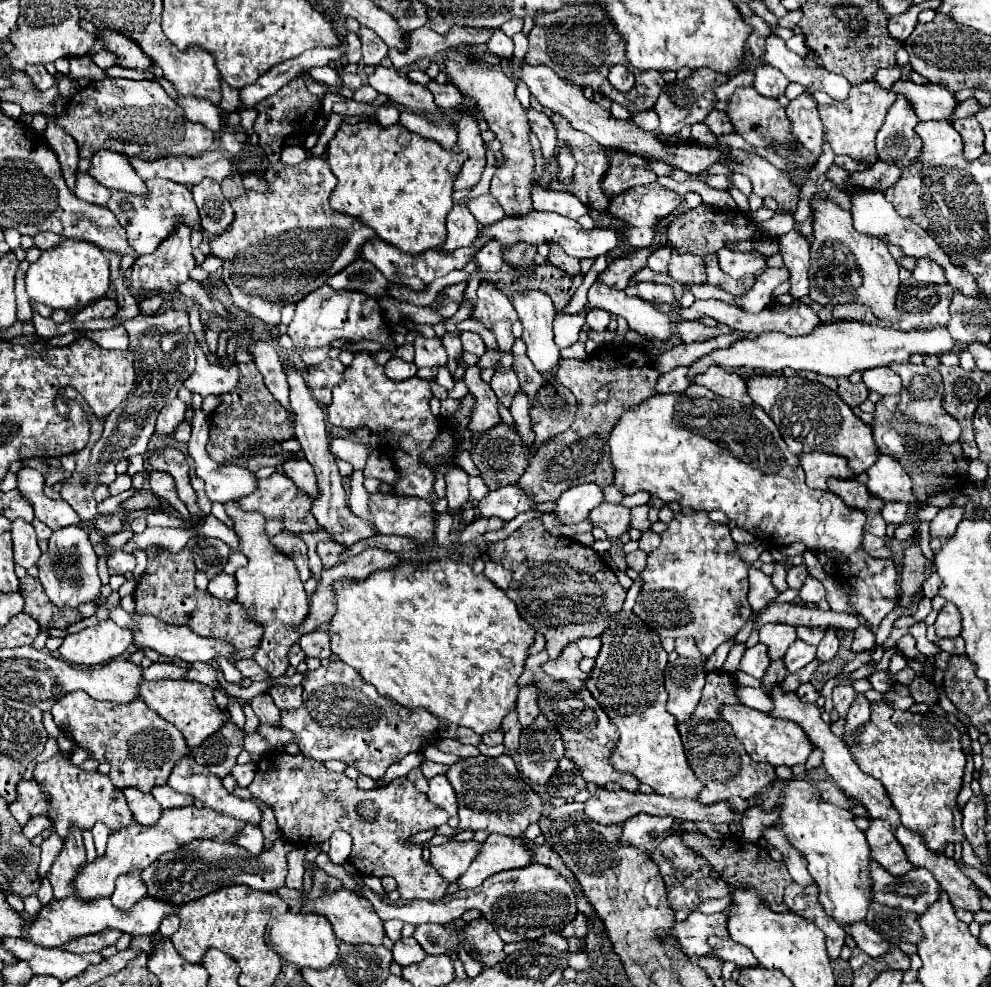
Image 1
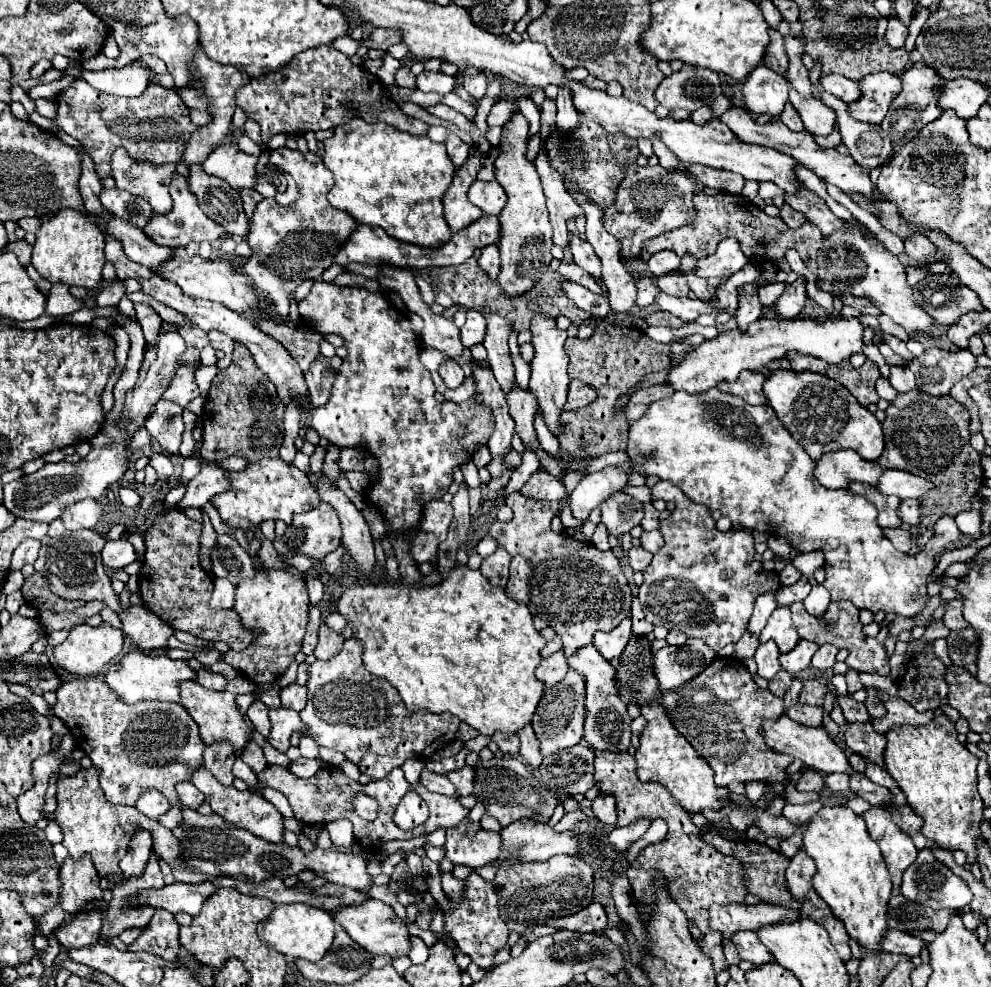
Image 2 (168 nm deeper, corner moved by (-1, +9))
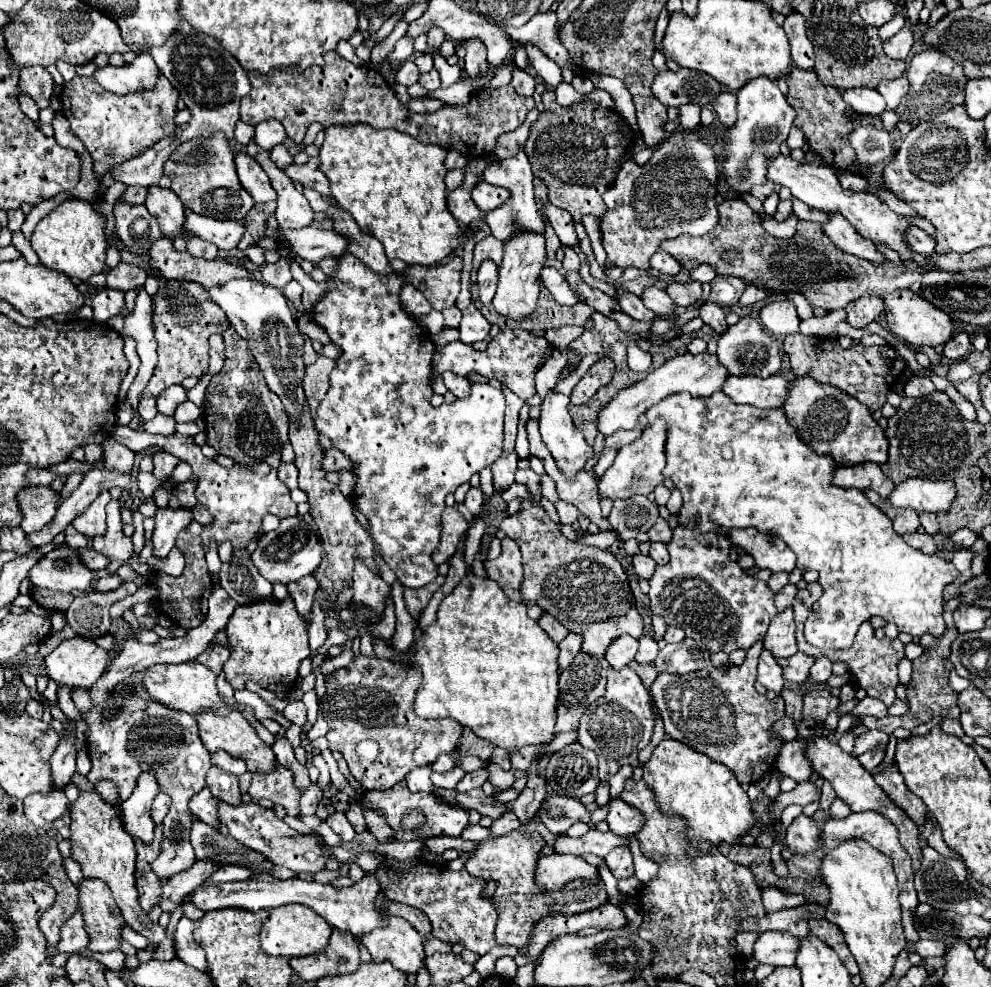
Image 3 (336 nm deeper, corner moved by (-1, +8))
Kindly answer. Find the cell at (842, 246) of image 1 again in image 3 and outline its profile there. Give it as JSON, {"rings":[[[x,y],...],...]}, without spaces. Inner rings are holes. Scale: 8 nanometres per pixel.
{"rings":[[[899,291],[899,293],[895,293],[895,299],[893,297],[885,297],[885,309],[887,309],[885,317],[887,317],[889,331],[893,335],[897,335],[899,339],[911,343],[911,345],[937,347],[937,345],[945,345],[955,335],[955,325],[953,325],[951,317],[947,313],[939,311],[929,301],[917,297],[915,293]]]}

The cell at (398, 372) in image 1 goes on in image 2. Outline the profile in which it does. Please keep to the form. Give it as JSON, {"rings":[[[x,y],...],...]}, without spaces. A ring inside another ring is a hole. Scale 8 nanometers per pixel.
{"rings":[[[423,346],[423,348],[421,348],[421,354],[419,354],[421,364],[423,364],[429,372],[435,372],[435,370],[439,368],[439,364],[443,362],[443,358],[447,358],[447,354],[441,354],[439,350],[433,350],[433,348],[427,348],[427,346]]]}

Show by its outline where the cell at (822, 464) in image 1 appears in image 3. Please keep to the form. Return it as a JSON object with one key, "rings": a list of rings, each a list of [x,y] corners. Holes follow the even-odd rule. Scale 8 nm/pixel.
{"rings":[[[861,463],[855,467],[839,467],[833,475],[833,483],[837,487],[845,489],[873,489],[881,497],[889,497],[893,493],[895,485],[887,475],[883,475],[881,467],[877,463]]]}

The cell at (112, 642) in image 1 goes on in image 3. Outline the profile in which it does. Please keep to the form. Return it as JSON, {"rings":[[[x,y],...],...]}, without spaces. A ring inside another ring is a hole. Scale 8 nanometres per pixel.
{"rings":[[[73,637],[49,653],[45,663],[47,675],[57,687],[91,689],[109,665],[109,651],[95,645],[91,637]]]}

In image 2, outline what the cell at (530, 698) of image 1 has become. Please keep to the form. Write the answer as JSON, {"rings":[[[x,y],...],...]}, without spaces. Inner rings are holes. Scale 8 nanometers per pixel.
{"rings":[[[559,650],[559,652],[555,652],[555,654],[549,656],[549,658],[545,658],[545,660],[539,664],[539,668],[537,668],[537,678],[545,684],[545,692],[547,692],[547,688],[557,686],[567,672],[569,672],[567,658],[565,658],[565,654]]]}

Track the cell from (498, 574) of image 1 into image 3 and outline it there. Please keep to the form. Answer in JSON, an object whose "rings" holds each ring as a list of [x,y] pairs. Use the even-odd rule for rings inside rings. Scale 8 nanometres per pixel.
{"rings":[[[509,537],[503,539],[503,553],[493,561],[485,561],[485,569],[487,569],[487,575],[501,585],[503,593],[511,601],[523,603],[521,593],[519,593],[523,565],[521,565],[521,553],[513,539],[509,539]]]}

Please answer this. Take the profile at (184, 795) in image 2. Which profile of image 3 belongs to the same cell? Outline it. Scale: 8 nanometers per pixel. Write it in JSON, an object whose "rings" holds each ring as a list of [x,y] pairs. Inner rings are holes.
{"rings":[[[205,787],[203,791],[199,791],[197,795],[191,797],[189,801],[189,809],[193,815],[197,815],[203,823],[207,823],[213,829],[219,829],[219,815],[217,815],[217,805],[219,801],[211,795],[209,787]]]}

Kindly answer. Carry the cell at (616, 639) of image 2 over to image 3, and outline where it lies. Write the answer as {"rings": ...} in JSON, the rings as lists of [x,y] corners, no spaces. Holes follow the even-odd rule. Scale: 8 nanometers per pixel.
{"rings":[[[623,635],[623,637],[615,639],[615,641],[609,645],[609,649],[607,649],[607,653],[605,653],[605,659],[611,663],[613,669],[619,671],[621,667],[629,665],[629,663],[635,659],[637,649],[639,649],[639,641],[633,639],[633,637],[629,637],[629,635]]]}

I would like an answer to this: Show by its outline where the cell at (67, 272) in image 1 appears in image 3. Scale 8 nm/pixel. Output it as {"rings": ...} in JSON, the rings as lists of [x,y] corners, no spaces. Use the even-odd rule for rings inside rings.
{"rings":[[[69,199],[45,215],[31,235],[31,247],[39,255],[39,261],[55,271],[69,275],[73,281],[87,281],[91,275],[97,275],[105,267],[105,219],[89,201]]]}

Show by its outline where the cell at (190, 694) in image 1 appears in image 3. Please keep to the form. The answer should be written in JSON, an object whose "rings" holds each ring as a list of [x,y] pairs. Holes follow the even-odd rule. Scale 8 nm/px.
{"rings":[[[233,711],[229,717],[217,717],[213,713],[201,713],[195,719],[199,723],[199,737],[201,737],[203,745],[211,753],[223,749],[229,755],[233,755],[237,759],[243,759],[249,773],[261,773],[261,775],[265,775],[265,773],[271,773],[277,767],[277,761],[273,757],[273,749],[259,739],[259,735],[255,733],[255,729],[251,727],[251,723],[239,711]]]}

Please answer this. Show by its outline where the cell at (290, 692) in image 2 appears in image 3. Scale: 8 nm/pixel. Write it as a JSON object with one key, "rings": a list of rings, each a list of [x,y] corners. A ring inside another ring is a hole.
{"rings":[[[291,701],[291,703],[287,703],[283,715],[287,717],[287,721],[291,721],[291,723],[295,723],[299,727],[303,727],[307,723],[307,707],[303,705],[303,701]]]}

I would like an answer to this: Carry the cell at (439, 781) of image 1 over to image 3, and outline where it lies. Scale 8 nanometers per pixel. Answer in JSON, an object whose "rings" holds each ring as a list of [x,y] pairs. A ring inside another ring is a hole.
{"rings":[[[477,769],[477,771],[471,771],[471,773],[467,773],[467,775],[459,781],[457,791],[459,791],[459,793],[467,793],[467,791],[471,791],[471,789],[481,787],[487,779],[489,779],[489,771],[487,771],[487,769]]]}

